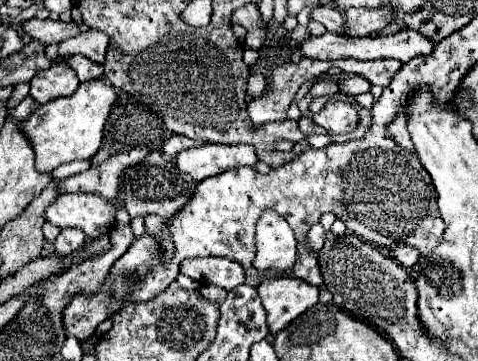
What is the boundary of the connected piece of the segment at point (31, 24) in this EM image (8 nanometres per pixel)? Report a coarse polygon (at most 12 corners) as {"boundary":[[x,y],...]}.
{"boundary":[[23,22],[23,34],[47,46],[79,34],[75,22]]}

